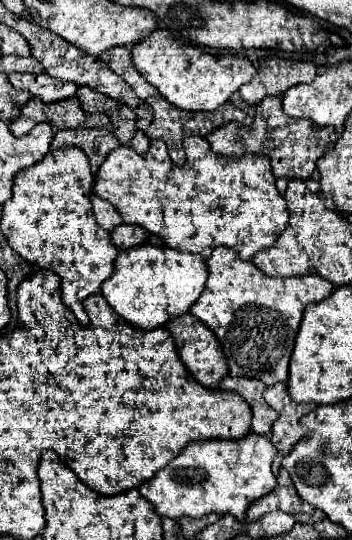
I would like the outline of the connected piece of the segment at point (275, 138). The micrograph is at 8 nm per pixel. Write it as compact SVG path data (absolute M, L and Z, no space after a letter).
M265 97L255 107L255 121L249 127L241 123L225 123L217 131L213 131L207 141L211 149L219 155L235 155L241 157L245 153L261 153L271 159L273 175L287 179L303 179L307 181L315 171L315 163L323 157L331 145L333 127L313 125L309 119L289 117L281 107L281 97Z

